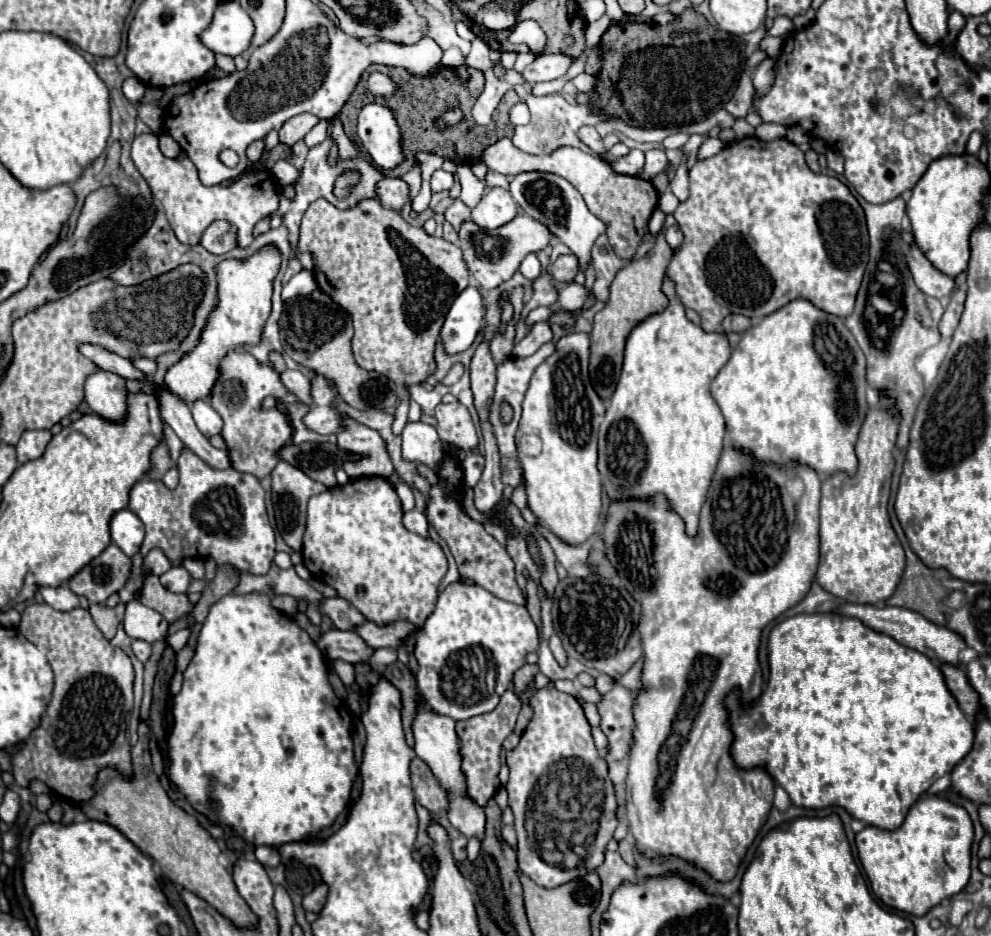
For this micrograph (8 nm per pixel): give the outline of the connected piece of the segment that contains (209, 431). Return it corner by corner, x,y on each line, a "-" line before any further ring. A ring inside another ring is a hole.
197,399
191,403
191,413
193,419
197,423
197,427
201,429
201,433
205,433
205,437
213,437
217,433
221,433
223,427
223,419
221,415
211,407
211,403
207,399

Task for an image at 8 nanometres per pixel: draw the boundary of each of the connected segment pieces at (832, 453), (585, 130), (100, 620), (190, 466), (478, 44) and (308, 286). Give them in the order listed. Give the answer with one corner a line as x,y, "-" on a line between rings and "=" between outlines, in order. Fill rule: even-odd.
795,299
763,317
757,327
751,327
741,335
731,359
713,379
711,395
725,417
727,435
735,449
753,455
761,463
799,463
827,477
839,471
855,475
855,443
869,407
865,355
849,329
845,329
843,317
829,315
805,299
-
843,391
853,391
853,399
845,399
=
581,127
581,129
579,129
579,139
581,139
585,145
589,145
599,159
605,159
605,157
607,157
607,149
605,149
605,145
603,145
603,139
601,139
599,133
595,131
595,127
=
91,603
89,611
91,611
91,617
93,617
95,625
103,631
103,635
107,639
113,639
119,623
123,621
125,603
119,603
117,607
107,607
107,605
95,605
95,603
=
183,449
179,455
179,485
171,491
159,481
139,479
129,491
129,509
143,521
145,539
141,543
141,555
147,555
153,547
165,551
171,563
181,563
185,557
211,557
217,565
231,563
239,571
247,571
253,575
265,575
275,557
275,533
269,525
265,503
263,503
263,487
259,479
251,473
229,469
209,467
203,459
199,459
191,449
=
475,39
473,41
473,47
471,47
471,53
467,55
465,59
465,65
469,65
471,69
479,69
479,71
485,71
491,67
491,61
489,61
489,47
483,39
=
303,269
301,273
297,273
297,275
283,287
283,291
281,291
281,299
287,301
287,299
291,299
291,297
295,297
295,295
311,293
315,287
317,287
317,283
315,283
313,273

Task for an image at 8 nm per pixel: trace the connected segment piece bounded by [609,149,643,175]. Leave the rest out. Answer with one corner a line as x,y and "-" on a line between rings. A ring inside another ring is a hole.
632,149
625,157
619,157
617,161
611,161
609,167
619,175
635,175
635,171
641,169
641,163
643,163
643,159
635,159
635,153

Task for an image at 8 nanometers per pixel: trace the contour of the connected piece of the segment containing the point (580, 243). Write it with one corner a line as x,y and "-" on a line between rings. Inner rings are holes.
529,171
529,173
517,173
509,185
509,191
513,195
513,199
519,203
519,207
531,215
533,219
541,221
543,225
549,227
549,231
563,241
581,261
581,269
587,267
587,263
591,261
591,247
595,243
595,239
599,237
599,233
605,233
607,225
603,221
599,221
585,205
583,197
579,195
579,191
563,177
553,175
553,173
537,173
537,171

